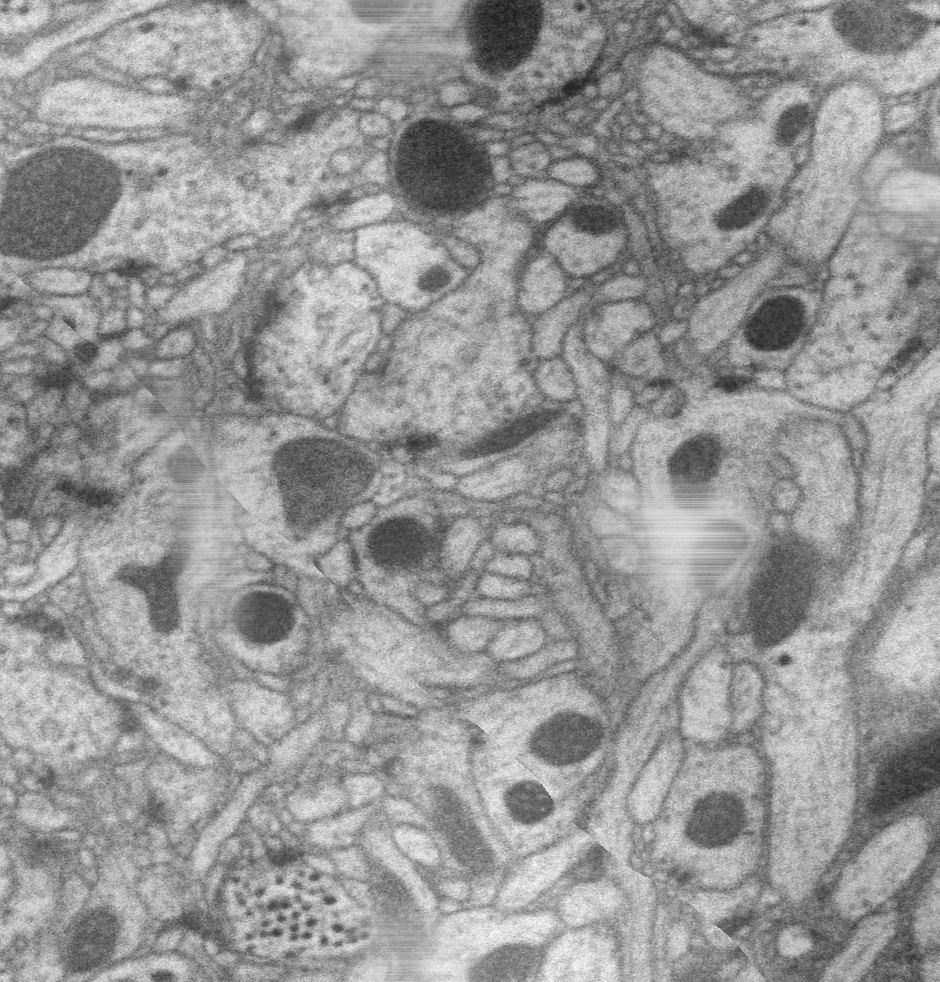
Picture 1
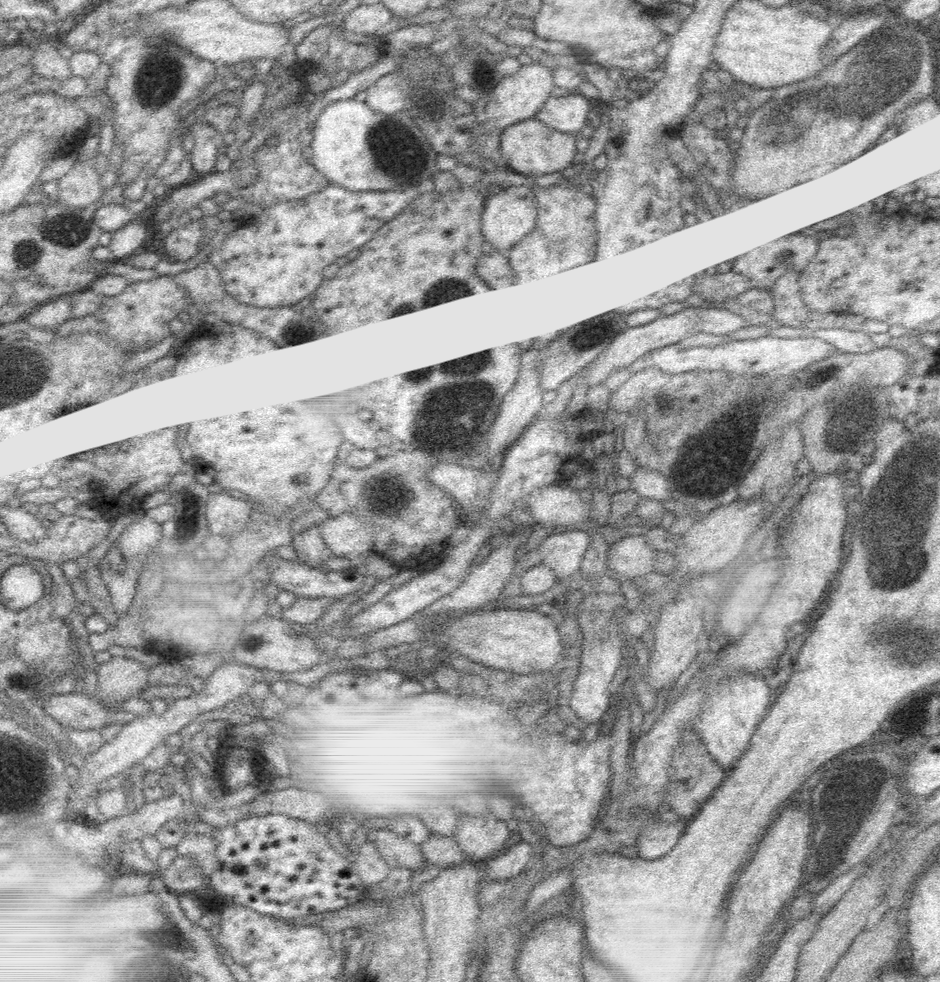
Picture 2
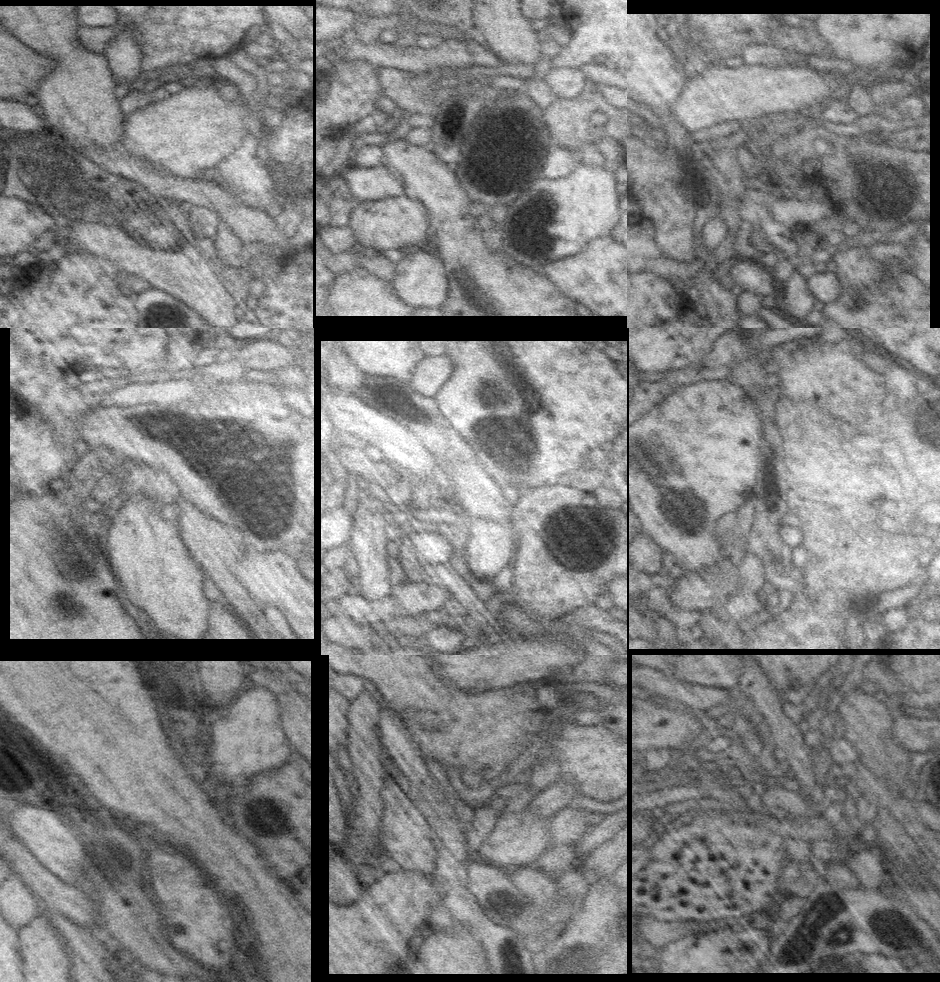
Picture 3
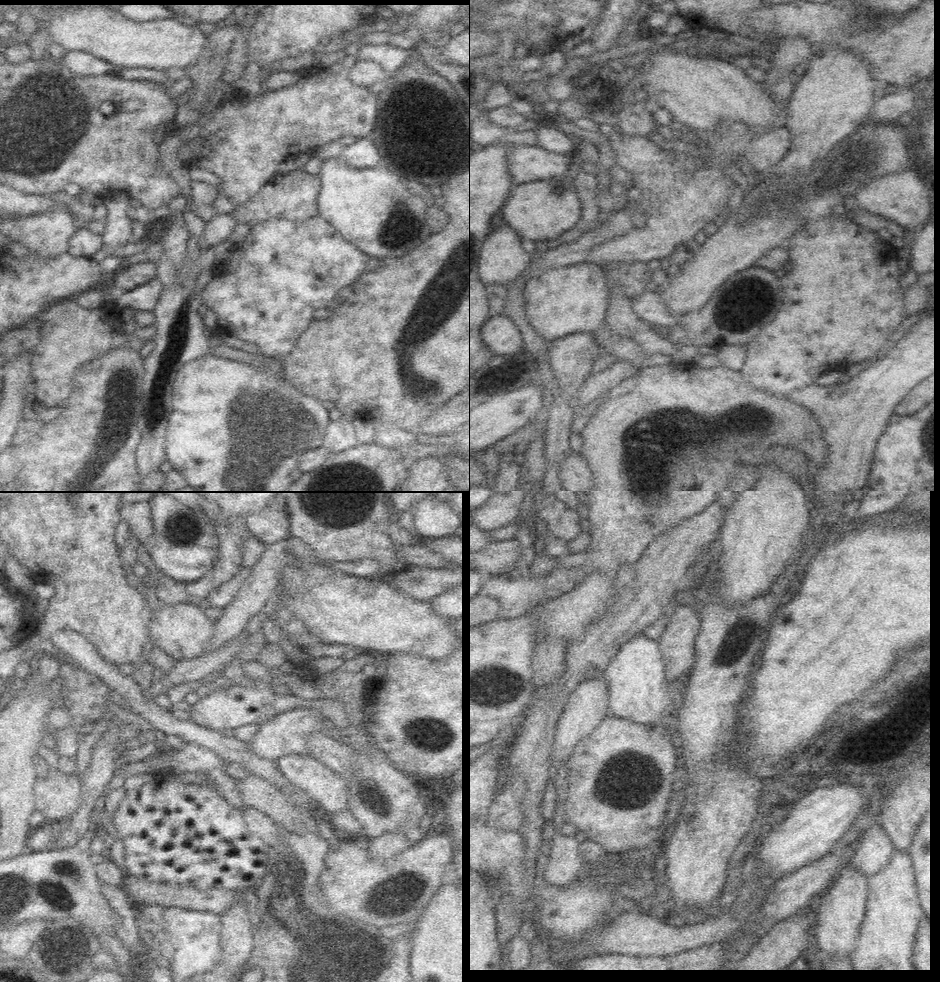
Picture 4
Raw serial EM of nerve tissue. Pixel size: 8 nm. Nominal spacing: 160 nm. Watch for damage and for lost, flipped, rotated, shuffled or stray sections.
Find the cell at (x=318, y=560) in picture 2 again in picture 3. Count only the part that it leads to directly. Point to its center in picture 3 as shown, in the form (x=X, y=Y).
(x=645, y=557)

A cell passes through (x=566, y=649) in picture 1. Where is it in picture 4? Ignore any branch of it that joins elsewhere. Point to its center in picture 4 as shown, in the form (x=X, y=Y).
(x=481, y=609)

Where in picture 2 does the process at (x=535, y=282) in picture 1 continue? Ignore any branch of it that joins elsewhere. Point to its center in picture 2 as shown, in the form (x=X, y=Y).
(x=508, y=217)

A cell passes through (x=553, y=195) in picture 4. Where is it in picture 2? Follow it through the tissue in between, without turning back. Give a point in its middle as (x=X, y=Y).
(x=531, y=148)

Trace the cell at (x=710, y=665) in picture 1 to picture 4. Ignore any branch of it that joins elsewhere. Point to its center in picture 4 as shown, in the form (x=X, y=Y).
(x=637, y=678)

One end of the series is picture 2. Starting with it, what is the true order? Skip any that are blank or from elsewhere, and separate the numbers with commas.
2, 3, 4, 1

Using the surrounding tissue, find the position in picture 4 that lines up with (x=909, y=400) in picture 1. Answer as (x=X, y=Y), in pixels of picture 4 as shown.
(x=863, y=394)

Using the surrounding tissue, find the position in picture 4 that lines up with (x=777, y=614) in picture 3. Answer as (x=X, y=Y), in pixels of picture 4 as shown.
(x=130, y=585)

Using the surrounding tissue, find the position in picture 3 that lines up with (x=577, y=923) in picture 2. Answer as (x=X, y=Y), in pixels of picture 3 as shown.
(x=417, y=957)

